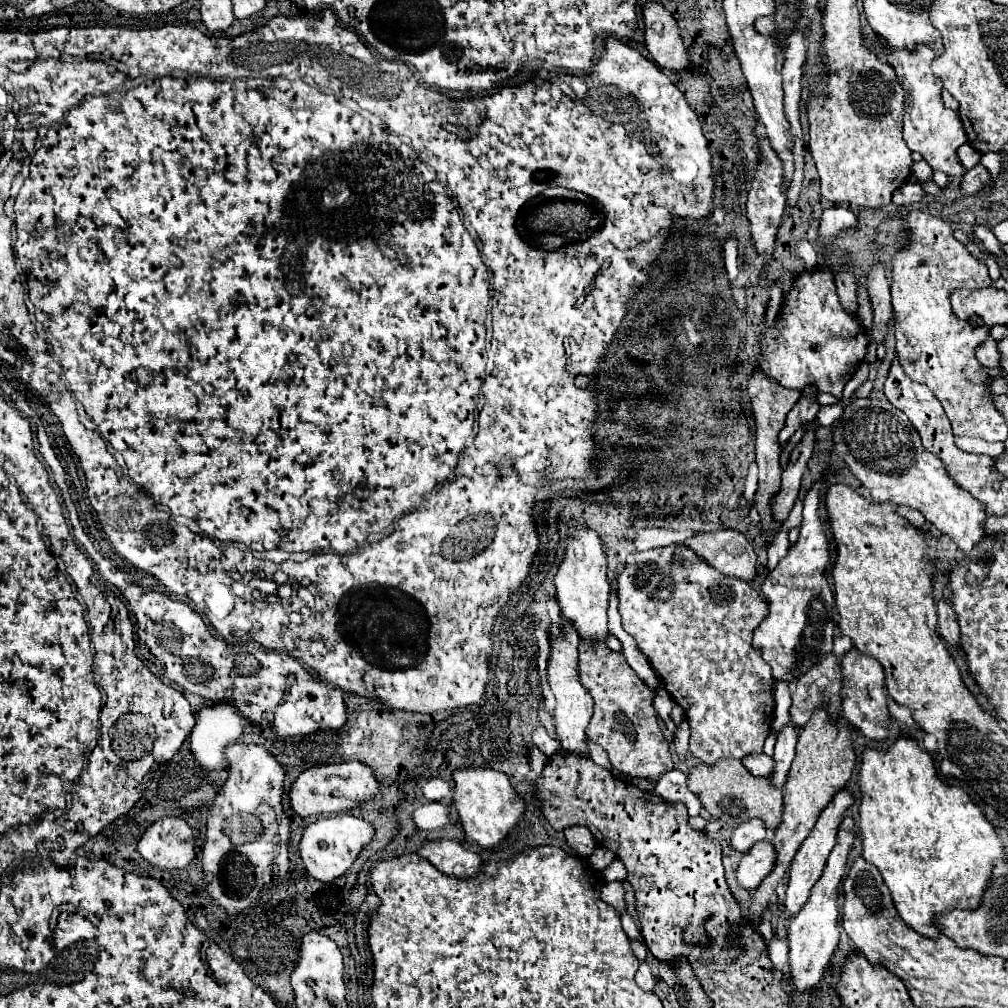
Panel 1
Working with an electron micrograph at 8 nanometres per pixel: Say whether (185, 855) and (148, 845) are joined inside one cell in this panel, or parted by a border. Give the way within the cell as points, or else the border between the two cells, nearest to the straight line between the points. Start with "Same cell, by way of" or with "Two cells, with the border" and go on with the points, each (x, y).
Same cell, by way of (164, 848)

